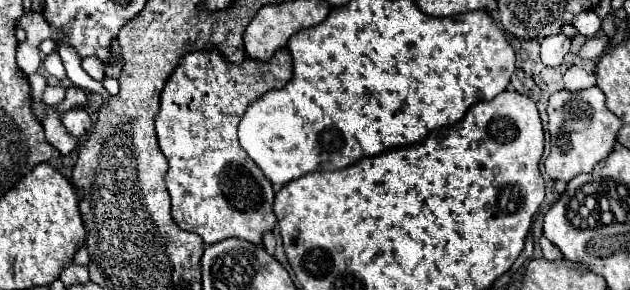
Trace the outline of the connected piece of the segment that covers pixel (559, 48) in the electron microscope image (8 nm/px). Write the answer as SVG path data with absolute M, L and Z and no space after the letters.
M554 35L542 39L540 59L544 65L562 65L568 53L570 53L570 39L566 35Z

